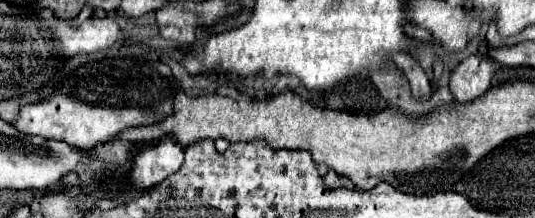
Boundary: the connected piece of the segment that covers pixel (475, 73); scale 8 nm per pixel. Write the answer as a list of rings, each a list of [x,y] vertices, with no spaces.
[[[481,55],[467,57],[451,71],[449,89],[459,103],[469,103],[475,97],[481,97],[491,87],[493,73],[495,73],[493,61]]]

